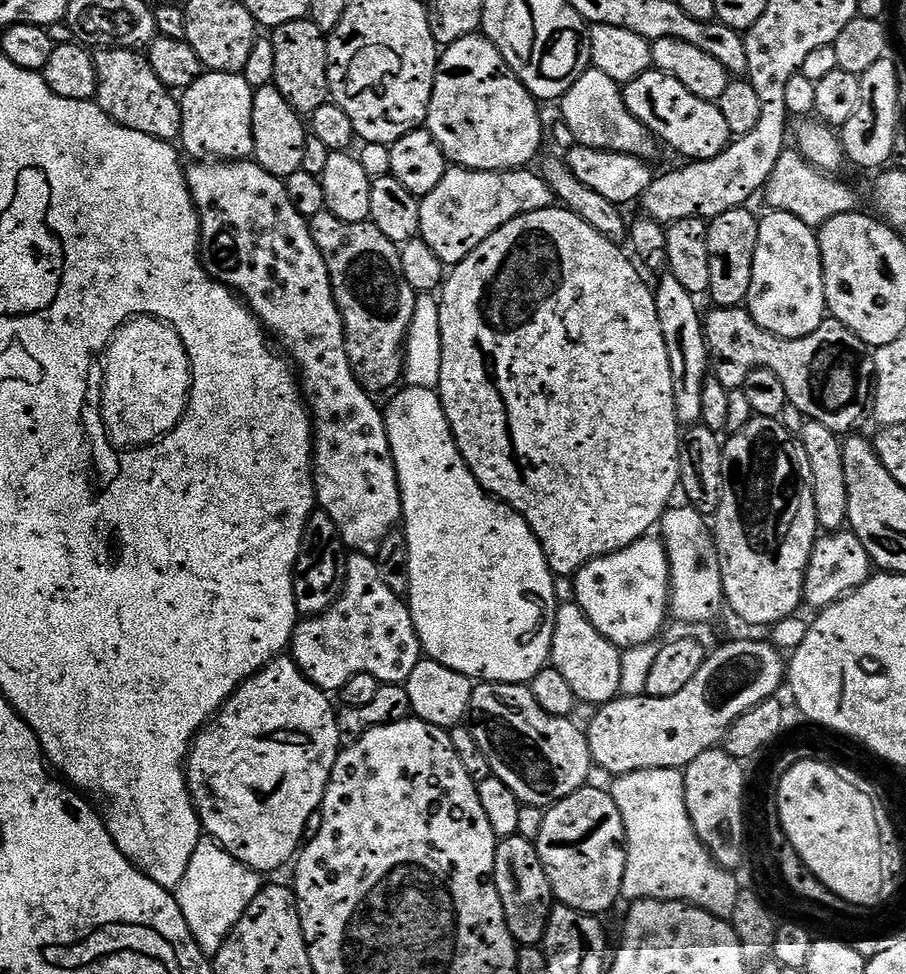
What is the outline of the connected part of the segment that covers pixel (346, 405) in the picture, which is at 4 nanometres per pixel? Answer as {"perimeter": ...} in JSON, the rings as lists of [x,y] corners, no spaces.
{"perimeter":[[[208,158],[203,162],[189,163],[188,169],[192,172],[192,192],[196,192],[200,212],[204,212],[204,220],[200,224],[200,255],[208,273],[239,294],[252,309],[252,315],[273,337],[280,333],[284,324],[288,326],[288,340],[283,347],[292,351],[291,359],[298,369],[302,396],[312,417],[313,429],[318,430],[314,475],[319,507],[334,518],[345,549],[375,553],[386,534],[401,523],[400,483],[388,445],[381,405],[372,401],[375,399],[364,391],[352,372],[346,350],[344,320],[332,293],[328,267],[314,242],[309,221],[294,210],[294,202],[290,202],[284,180],[270,174],[255,159],[217,162]]]}

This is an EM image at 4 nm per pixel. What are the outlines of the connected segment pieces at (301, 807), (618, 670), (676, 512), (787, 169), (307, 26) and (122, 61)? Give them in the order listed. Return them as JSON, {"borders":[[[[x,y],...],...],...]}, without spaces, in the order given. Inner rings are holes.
{"borders":[[[[281,654],[245,680],[235,694],[220,707],[215,717],[196,733],[196,739],[192,741],[186,771],[188,789],[200,816],[201,829],[215,843],[221,844],[231,856],[238,858],[238,862],[255,872],[267,874],[282,867],[288,859],[291,861],[305,839],[304,831],[307,830],[312,815],[314,820],[318,809],[323,805],[330,774],[342,751],[338,712],[335,707],[332,709],[328,700],[331,700],[329,693],[311,684],[291,655]],[[228,740],[278,740],[278,746],[282,746],[282,762],[278,768],[282,774],[282,786],[278,786],[276,778],[272,782],[272,742]],[[260,834],[268,834],[266,852],[246,848],[246,842],[250,846],[250,842],[256,844],[256,840],[262,840]]],[[[575,602],[561,603],[556,610],[556,625],[552,639],[551,667],[566,678],[573,697],[584,704],[609,704],[620,696],[622,686],[621,649],[613,645],[593,626],[590,618]]],[[[691,506],[669,507],[658,525],[662,533],[664,549],[668,551],[672,571],[672,599],[670,612],[684,624],[704,624],[712,620],[725,607],[724,587],[720,555],[716,553],[716,537],[704,519],[705,513]]],[[[785,150],[778,158],[778,166],[774,166],[774,174],[770,174],[767,184],[764,185],[762,196],[768,199],[769,209],[794,214],[794,218],[802,218],[806,226],[818,230],[838,214],[857,211],[855,190],[836,179],[840,178],[825,174],[806,158],[802,158],[800,152]]],[[[310,18],[286,22],[271,33],[274,48],[274,87],[295,112],[310,114],[329,103],[328,42],[326,33]]],[[[102,48],[95,53],[95,103],[114,122],[159,140],[180,140],[182,114],[179,99],[162,83],[150,66],[147,55],[131,48]]]]}

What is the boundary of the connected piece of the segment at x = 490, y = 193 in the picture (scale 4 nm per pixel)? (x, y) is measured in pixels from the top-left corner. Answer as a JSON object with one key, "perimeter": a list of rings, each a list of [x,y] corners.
{"perimeter":[[[449,167],[442,182],[420,200],[420,235],[427,246],[445,266],[460,264],[490,234],[506,222],[522,214],[553,207],[554,197],[550,186],[539,171],[507,168],[504,172],[479,172],[473,168]]]}

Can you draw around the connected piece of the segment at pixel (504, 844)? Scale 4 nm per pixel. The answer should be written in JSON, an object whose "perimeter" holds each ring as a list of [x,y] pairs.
{"perimeter":[[[519,834],[505,836],[496,846],[496,889],[502,898],[502,910],[506,914],[506,922],[513,940],[517,945],[524,944],[539,945],[544,939],[548,929],[548,919],[554,907],[554,897],[552,895],[552,883],[546,874],[546,870],[540,861],[540,855],[535,843]]]}

